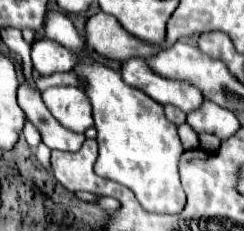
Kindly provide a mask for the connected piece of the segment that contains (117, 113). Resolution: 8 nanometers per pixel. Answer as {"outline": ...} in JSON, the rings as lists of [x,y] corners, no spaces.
{"outline":[[[78,56],[72,68],[84,80],[84,94],[94,112],[94,128],[98,130],[98,160],[94,172],[102,178],[114,180],[130,188],[144,210],[158,214],[176,214],[184,208],[186,196],[178,178],[178,158],[184,152],[176,126],[166,120],[164,106],[156,104],[146,92],[128,86],[120,74],[94,60],[92,56]]]}

